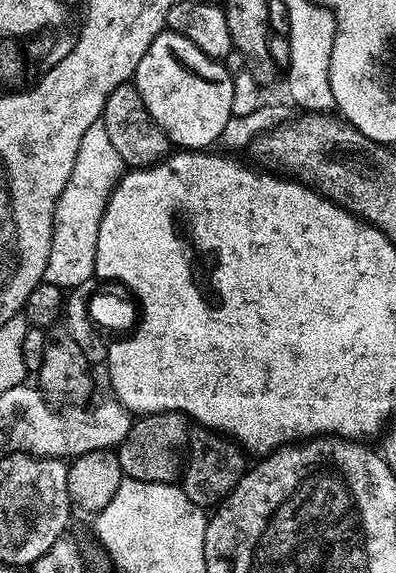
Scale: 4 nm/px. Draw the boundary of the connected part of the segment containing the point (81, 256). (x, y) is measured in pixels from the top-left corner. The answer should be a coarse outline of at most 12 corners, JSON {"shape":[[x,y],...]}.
{"shape":[[105,147],[88,168],[92,192],[56,200],[47,283],[71,290],[93,279],[98,226],[125,171]]}

